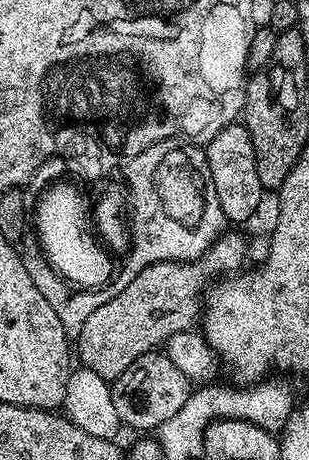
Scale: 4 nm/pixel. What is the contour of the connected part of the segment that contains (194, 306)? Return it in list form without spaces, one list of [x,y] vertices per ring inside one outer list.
[[[230,232],[217,237],[197,261],[161,261],[144,267],[124,291],[114,292],[108,303],[96,307],[76,335],[77,360],[112,383],[140,355],[155,352],[172,335],[191,332],[199,324],[208,286],[223,275],[237,274],[246,261],[245,239]]]

